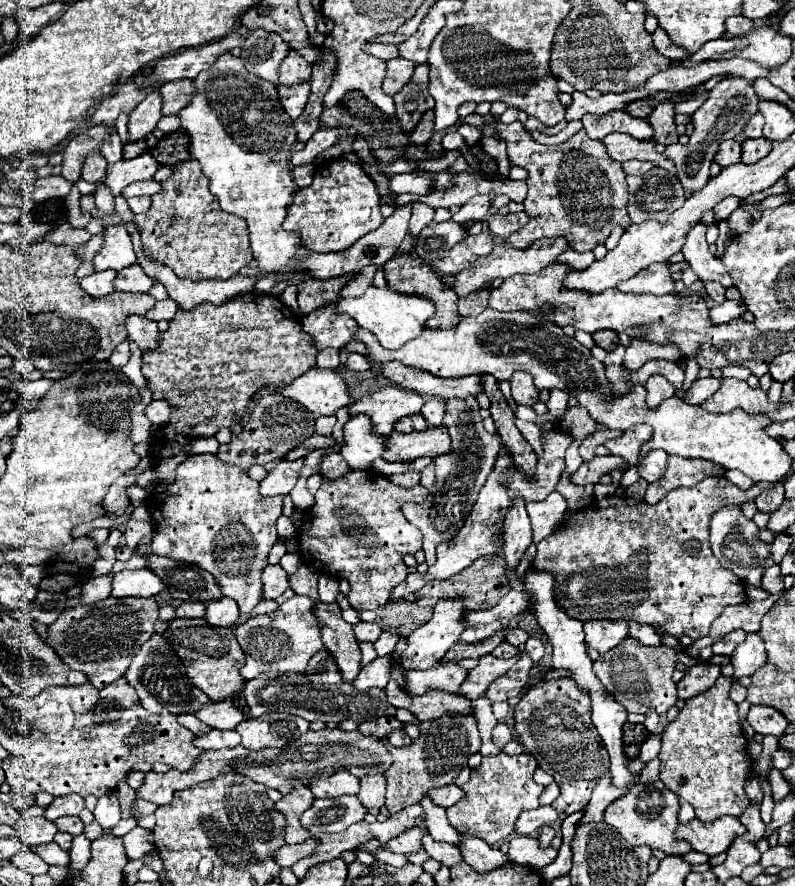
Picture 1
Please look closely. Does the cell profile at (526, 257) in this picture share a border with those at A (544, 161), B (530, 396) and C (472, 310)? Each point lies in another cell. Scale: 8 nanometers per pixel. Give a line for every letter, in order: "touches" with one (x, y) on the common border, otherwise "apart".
A: touches (523, 247)
B: apart
C: touches (470, 292)

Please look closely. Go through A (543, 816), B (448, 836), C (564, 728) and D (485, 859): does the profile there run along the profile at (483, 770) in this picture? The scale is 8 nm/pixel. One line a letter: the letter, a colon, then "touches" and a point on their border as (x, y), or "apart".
A: touches (520, 814)
B: touches (452, 824)
C: touches (533, 757)
D: touches (482, 840)

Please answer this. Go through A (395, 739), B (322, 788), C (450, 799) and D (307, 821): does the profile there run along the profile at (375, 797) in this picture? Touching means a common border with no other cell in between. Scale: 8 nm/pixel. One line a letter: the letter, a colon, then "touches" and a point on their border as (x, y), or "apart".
A: apart
B: touches (359, 786)
C: apart
D: touches (362, 803)

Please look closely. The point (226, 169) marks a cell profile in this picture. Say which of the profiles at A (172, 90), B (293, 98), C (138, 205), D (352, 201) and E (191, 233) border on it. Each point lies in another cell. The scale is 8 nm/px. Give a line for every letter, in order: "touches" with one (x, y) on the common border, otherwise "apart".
A: touches (192, 99)
B: touches (281, 104)
C: apart
D: touches (285, 216)
E: touches (220, 205)

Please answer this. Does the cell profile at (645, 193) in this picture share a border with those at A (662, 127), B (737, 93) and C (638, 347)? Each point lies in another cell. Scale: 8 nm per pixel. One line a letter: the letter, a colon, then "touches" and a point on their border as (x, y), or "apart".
A: apart
B: touches (681, 185)
C: apart

